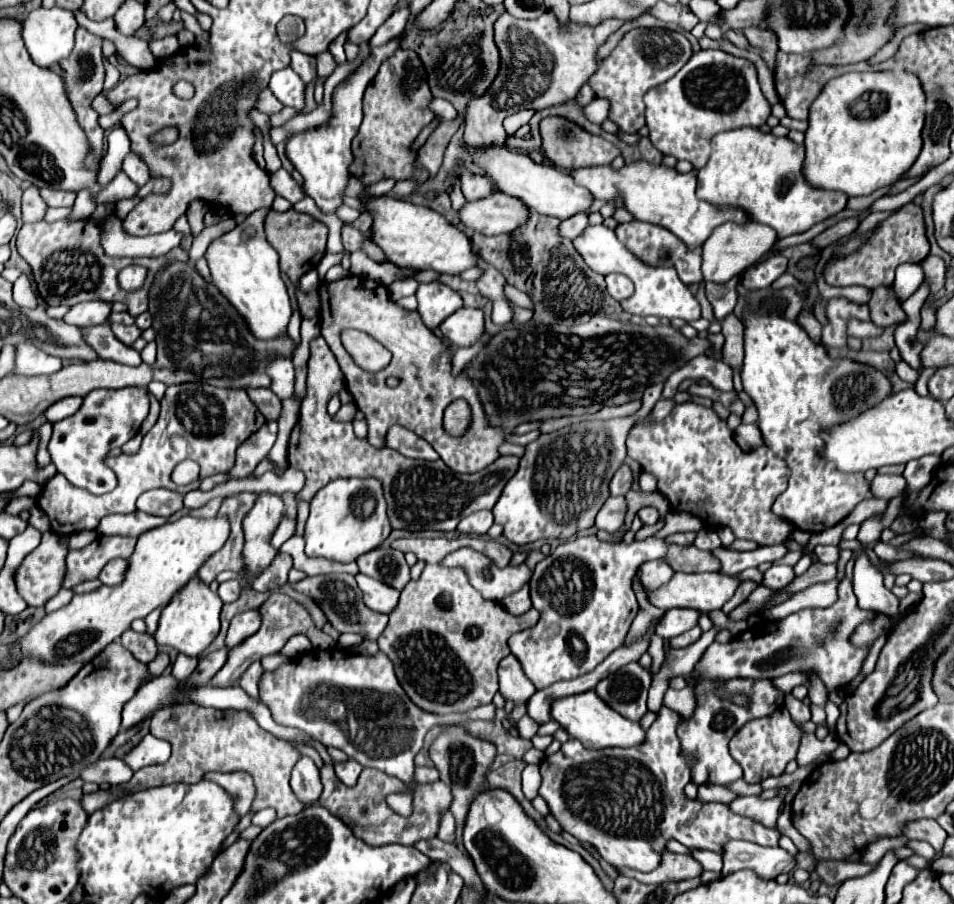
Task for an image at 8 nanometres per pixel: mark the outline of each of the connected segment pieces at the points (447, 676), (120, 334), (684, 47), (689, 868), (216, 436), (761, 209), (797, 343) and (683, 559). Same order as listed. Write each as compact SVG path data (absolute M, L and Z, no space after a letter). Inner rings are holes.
M469 535L457 539L407 537L395 539L391 547L403 553L411 551L417 559L426 561L420 578L407 584L407 595L401 595L399 605L389 613L389 625L377 641L379 651L393 661L401 687L417 707L437 715L463 713L491 703L499 689L497 665L511 653L507 639L517 631L533 627L539 621L539 611L529 609L523 615L511 615L497 601L483 599L469 585L461 568L446 568L437 565L437 561L459 547L471 547L491 557L497 565L509 565L511 549L495 539L483 541Z
M113 323L113 333L115 333L115 337L121 341L121 343L125 343L125 345L133 345L139 337L141 337L141 329L137 327L137 325L121 325L121 323Z
M639 27L629 31L615 51L601 63L601 67L589 77L591 89L597 97L611 101L609 119L613 119L623 133L637 133L645 125L643 95L667 79L671 79L691 57L689 41L671 29L647 29Z
M663 851L661 863L657 869L651 873L637 873L633 869L625 867L615 867L619 873L627 877L635 877L641 883L667 883L667 881L683 881L683 879L693 879L703 873L703 867L691 859L691 855L677 855L671 851Z
M181 383L167 387L161 399L161 415L155 427L143 437L137 455L119 455L105 459L105 463L115 471L119 481L115 491L97 497L85 489L73 487L63 475L57 473L43 485L37 503L47 513L53 533L73 535L83 529L91 531L99 525L99 521L105 515L133 513L137 497L149 489L165 487L179 493L189 493L199 487L199 481L203 477L229 471L235 461L237 445L245 441L251 433L255 433L265 421L267 419L259 413L257 405L247 397L245 391L209 387L205 383ZM185 459L197 461L201 473L199 481L179 487L171 481L171 473L177 467L177 463Z
M751 127L717 133L711 139L707 165L697 171L697 195L713 205L745 209L753 221L773 227L779 237L803 233L811 225L843 211L849 199L841 191L813 187L805 179L803 163L805 145L789 137L775 137Z
M749 307L743 309L741 321L745 325L745 359L741 371L743 389L757 405L759 429L763 433L765 445L789 467L789 489L777 497L773 503L773 513L781 519L791 521L801 531L821 533L843 521L859 501L871 497L869 483L863 479L863 473L841 473L831 463L819 459L817 447L821 447L821 429L843 423L873 407L889 395L891 383L881 371L875 371L867 365L859 365L849 359L833 361L827 355L825 347L813 343L795 321L787 321L777 315L757 315L749 311Z
M665 543L665 545L667 545L667 553L665 553L663 561L667 565L671 565L675 571L703 573L703 571L717 571L719 569L717 559L713 559L713 555L707 551L699 551L693 545L689 545L689 547L675 545L675 543Z

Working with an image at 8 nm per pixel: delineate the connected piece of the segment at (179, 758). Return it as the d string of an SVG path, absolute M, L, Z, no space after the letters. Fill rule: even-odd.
M179 703L173 707L159 709L153 715L151 733L171 743L173 753L169 761L165 765L151 765L139 769L131 781L123 785L115 785L115 789L107 789L107 791L99 789L95 793L83 793L79 801L81 807L85 807L87 815L91 815L93 811L105 807L113 799L119 799L121 795L127 793L145 791L151 787L163 787L169 783L199 783L209 771L251 773L255 783L255 799L251 811L261 811L265 807L271 807L277 811L277 817L285 817L301 811L303 805L289 787L291 767L301 757L299 751L295 751L287 741L281 741L269 731L261 729L249 711L235 711L235 709L219 711L219 709L199 707L193 703Z

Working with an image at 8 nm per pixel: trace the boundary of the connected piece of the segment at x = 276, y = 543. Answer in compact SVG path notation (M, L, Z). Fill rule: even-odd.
M283 517L283 519L281 519L281 523L279 523L279 527L275 529L273 537L269 539L271 547L279 549L279 547L289 539L289 537L293 537L293 533L295 533L295 521L291 521L289 517Z

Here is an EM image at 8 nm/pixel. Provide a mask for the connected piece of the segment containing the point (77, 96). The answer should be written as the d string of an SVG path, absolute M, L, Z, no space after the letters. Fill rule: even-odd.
M85 27L77 29L75 35L75 51L71 53L71 59L67 59L67 63L63 63L63 71L65 71L65 87L67 87L67 97L77 113L77 117L81 119L83 131L89 137L89 147L91 147L91 155L87 157L87 165L91 167L91 171L97 171L97 163L101 159L101 151L103 151L103 129L97 123L97 113L91 109L91 101L95 95L101 93L103 89L103 77L105 77L105 67L103 67L103 53L101 53L101 45L103 39L89 33Z

